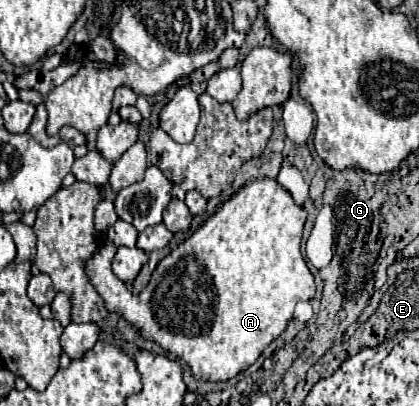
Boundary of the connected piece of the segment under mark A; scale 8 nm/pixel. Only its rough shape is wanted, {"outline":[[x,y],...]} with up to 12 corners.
{"outline":[[244,186],[130,298],[104,240],[110,312],[226,382],[314,298],[306,212]]}

